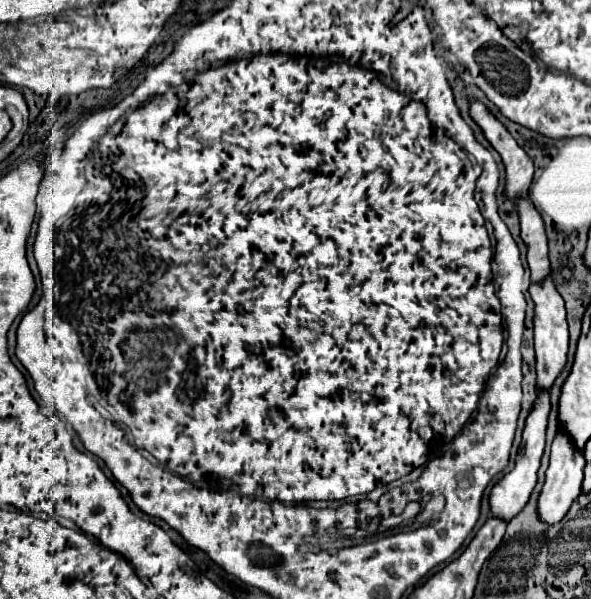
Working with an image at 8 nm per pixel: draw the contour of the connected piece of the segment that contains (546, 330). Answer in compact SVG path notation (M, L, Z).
M546 278L542 284L530 284L532 300L536 302L536 316L534 316L534 346L536 346L536 388L538 392L548 392L554 380L566 366L568 354L568 324L566 324L566 308L562 296L556 292L552 278Z

